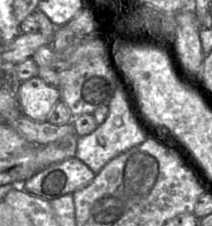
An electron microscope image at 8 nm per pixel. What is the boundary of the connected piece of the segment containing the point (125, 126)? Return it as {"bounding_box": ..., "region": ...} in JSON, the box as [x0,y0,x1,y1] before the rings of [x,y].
{"bounding_box":[75,86,146,174],"region":[[[119,86],[108,104],[106,120],[89,135],[78,137],[75,157],[85,163],[95,174],[113,158],[146,140],[143,132],[130,114],[124,94]]]}

